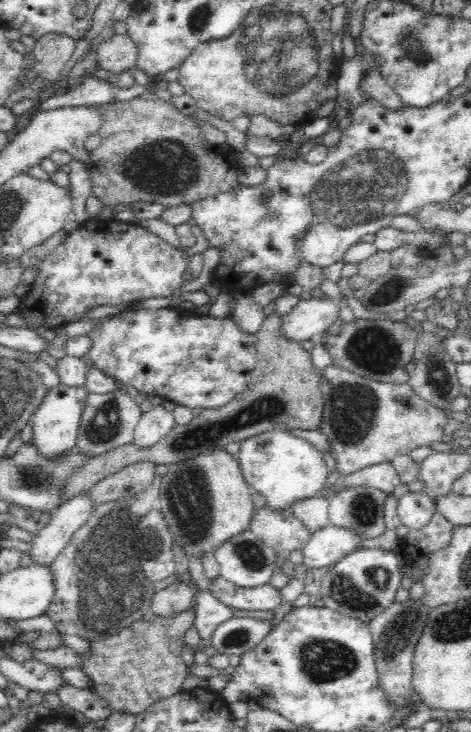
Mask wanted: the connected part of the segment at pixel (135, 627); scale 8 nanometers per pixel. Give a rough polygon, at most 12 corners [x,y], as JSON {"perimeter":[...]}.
{"perimeter":[[194,608],[151,610],[80,669],[113,711],[137,715],[183,690]]}

